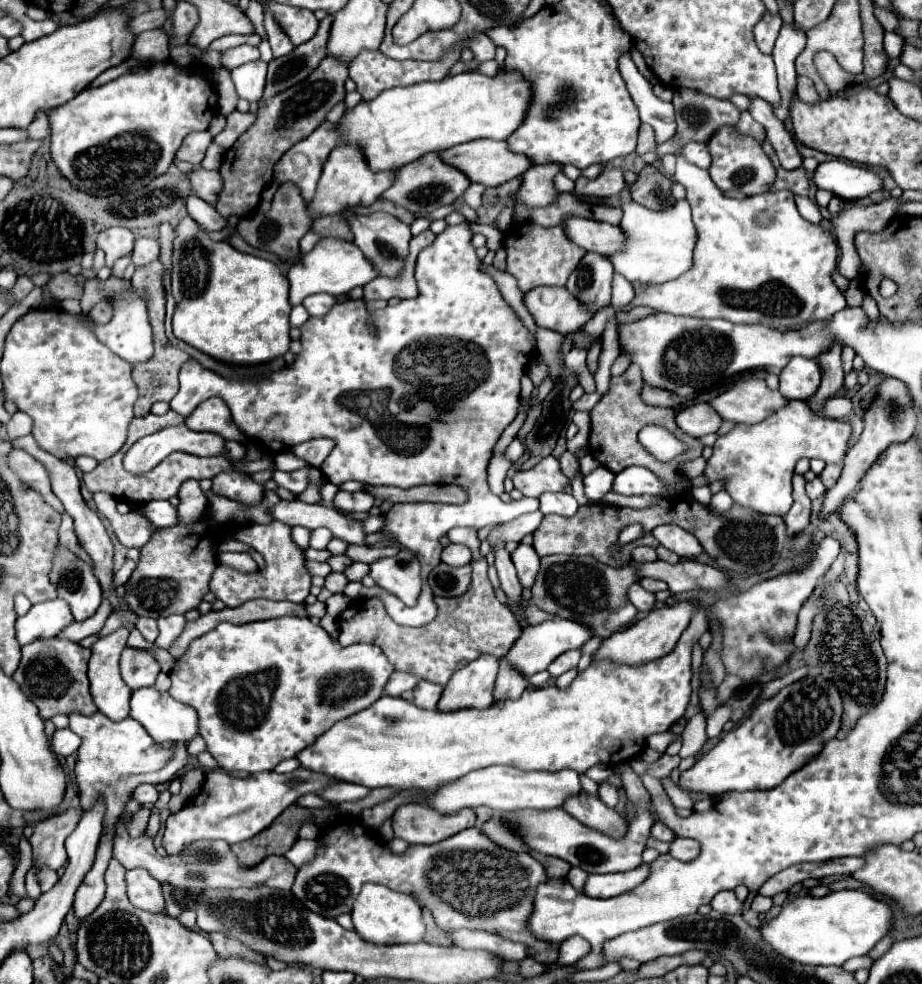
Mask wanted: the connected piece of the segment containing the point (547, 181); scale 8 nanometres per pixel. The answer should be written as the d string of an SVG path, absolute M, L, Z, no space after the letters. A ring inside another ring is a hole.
M542 163L542 165L530 167L530 171L522 175L520 189L512 197L506 197L502 201L502 207L512 209L512 215L514 215L514 209L518 203L522 203L528 209L546 207L554 203L554 199L558 197L558 191L554 187L554 177L560 171L562 171L562 163Z

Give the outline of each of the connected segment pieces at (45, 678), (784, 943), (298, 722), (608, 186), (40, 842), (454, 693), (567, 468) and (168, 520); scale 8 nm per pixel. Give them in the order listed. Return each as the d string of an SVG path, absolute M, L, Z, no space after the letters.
M40 639L22 647L22 659L14 673L14 681L20 685L24 695L38 707L42 719L50 719L58 713L78 711L82 715L92 715L96 711L92 695L88 691L88 659L90 649L78 643L66 643L62 639Z
M844 889L826 897L796 897L786 903L778 917L762 925L762 939L780 955L804 965L844 965L844 961L868 951L892 929L894 911L866 891Z
M278 617L278 619L268 619L268 621L254 621L254 623L244 623L244 625L230 625L230 623L220 623L216 629L208 631L206 635L194 639L186 653L182 657L176 659L176 665L170 671L170 689L168 693L178 699L180 703L186 703L190 707L194 707L198 711L200 717L200 735L204 737L208 751L212 753L212 757L218 761L218 765L228 771L228 773L258 773L258 771L272 771L280 761L296 757L302 749L306 749L308 745L312 745L316 741L316 737L320 737L322 733L326 733L334 723L370 707L374 701L378 701L382 697L382 689L388 681L388 677L392 675L394 667L388 661L388 657L382 653L380 647L376 645L366 645L366 643L358 643L358 645L350 645L350 647L340 647L338 641L334 641L320 625L314 625L308 617Z
M610 169L610 171L602 171L596 179L586 179L580 177L576 181L576 195L582 197L612 197L618 195L624 189L624 179L622 179L622 169Z
M72 807L64 813L46 817L34 825L30 845L34 851L36 867L48 867L58 871L68 861L64 841L70 835L70 831L76 829L80 817L82 811Z
M480 655L458 673L452 675L444 687L438 703L440 711L456 711L462 707L488 707L494 703L494 681L498 675L498 657Z
M564 451L558 461L560 461L560 467L562 467L562 473L564 473L568 479L572 479L572 477L576 475L576 471L578 471L578 461L576 461L576 457L574 457L570 451Z
M150 501L144 503L142 511L146 513L146 519L156 527L172 527L176 525L176 507L172 507L168 501Z

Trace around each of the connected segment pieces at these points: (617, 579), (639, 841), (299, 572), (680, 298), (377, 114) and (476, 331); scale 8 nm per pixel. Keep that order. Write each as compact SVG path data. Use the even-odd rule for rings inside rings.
M548 555L540 559L540 571L532 587L532 603L554 617L574 619L594 627L596 637L610 637L620 627L632 623L638 615L634 605L626 599L626 587L636 583L634 567L614 569L598 563L594 557L578 555Z
M622 763L614 767L616 771L622 771L622 787L626 789L628 799L636 805L636 817L630 821L628 833L624 839L614 841L600 831L594 831L580 821L574 821L564 809L562 811L508 811L500 813L502 823L508 825L524 843L528 849L540 851L544 855L554 855L564 861L568 861L572 867L580 867L588 873L618 873L618 871L630 871L642 863L642 851L646 847L646 839L650 835L650 827L654 823L654 817L650 815L650 793L642 785L642 779L630 769L628 763Z
M278 521L266 523L266 525L254 523L254 525L248 525L244 529L238 529L236 541L242 541L250 547L256 547L256 551L264 557L266 565L264 565L264 569L258 569L254 573L242 573L242 571L234 570L224 563L218 563L218 569L216 569L209 584L209 589L216 595L216 599L224 601L226 607L238 607L244 601L258 599L258 597L272 599L272 601L280 601L280 599L304 601L306 599L306 595L310 593L310 589L306 591L306 583L310 583L312 577L304 567L302 549L296 547L294 541L290 539L288 525L278 523Z
M682 149L676 151L674 177L686 189L686 201L692 207L692 219L698 229L694 267L686 271L686 275L660 285L632 283L634 299L620 309L608 305L602 311L598 311L598 315L594 315L594 319L590 319L584 325L582 329L584 333L602 335L606 323L616 319L618 311L626 313L634 307L650 307L656 311L700 317L700 319L726 319L732 323L762 323L778 331L806 327L806 323L828 319L830 315L846 307L844 293L832 281L832 273L836 269L836 257L838 257L838 243L830 231L822 229L820 225L812 225L800 217L792 191L768 191L754 197L746 197L742 201L726 197L718 187L714 187L714 181L710 179L706 169L700 169L682 157Z
M506 69L494 77L470 71L446 77L438 83L426 81L410 87L386 89L376 99L362 101L352 111L346 111L336 125L324 123L302 143L296 143L286 151L278 161L278 167L274 167L274 181L298 183L302 197L312 201L322 173L322 163L338 143L360 147L362 153L366 153L372 171L398 169L430 151L444 151L482 137L508 139L524 123L530 103L530 81L520 71Z
M462 223L462 225L456 225L456 227L446 227L440 235L436 235L434 243L426 249L420 251L418 255L418 261L416 263L416 281L418 281L418 297L416 299L410 299L410 301L402 301L394 307L384 307L384 309L374 309L374 311L368 311L366 309L366 303L362 299L358 301L346 301L346 303L340 303L340 305L334 305L324 317L310 317L304 325L302 325L302 351L296 355L294 363L292 365L286 365L282 371L274 371L270 373L268 377L260 377L260 379L228 379L228 377L222 377L206 367L202 367L196 359L188 359L182 369L180 369L180 391L176 393L176 397L170 401L170 407L178 413L182 413L184 417L188 417L202 401L210 399L210 397L220 397L226 401L226 405L230 407L232 417L234 417L234 423L254 441L262 443L262 447L268 447L270 451L278 451L276 443L290 449L298 443L304 443L304 441L310 441L310 439L316 439L316 437L330 437L336 441L336 447L332 449L332 453L328 455L328 459L322 463L322 473L328 477L328 481L332 481L334 485L340 485L342 481L360 481L360 483L368 483L368 485L396 485L396 487L402 487L402 489L410 489L414 485L458 485L462 487L466 493L468 493L468 501L464 505L444 505L444 503L406 503L406 505L394 505L386 517L384 517L384 527L380 529L382 533L386 535L392 535L394 537L394 543L398 543L400 547L412 551L420 565L422 565L422 593L418 597L418 603L414 607L406 607L396 595L380 589L380 587L362 587L360 591L360 597L376 597L384 603L388 615L398 623L398 625L406 625L406 627L422 627L426 623L430 623L436 613L438 613L438 607L434 603L434 593L430 591L428 587L428 573L440 563L440 553L442 553L442 545L440 545L440 539L452 529L452 527L472 527L472 529L482 529L482 527L490 527L490 525L500 525L500 523L508 523L520 515L526 515L526 513L532 513L532 511L538 511L540 507L540 501L537 498L523 497L520 500L513 500L511 502L504 502L500 497L492 495L490 489L488 489L488 483L486 483L486 469L488 469L488 463L490 463L490 457L494 453L494 445L496 441L500 439L502 431L516 419L518 415L518 409L520 409L520 379L522 375L526 373L526 367L532 359L532 355L536 353L536 339L534 335L524 327L524 323L520 321L520 317L512 311L512 307L502 299L494 279L484 273L480 267L482 267L482 261L476 257L476 249L472 245L472 231L470 231L470 223ZM370 321L376 329L376 333L370 333ZM386 403L388 403L388 413L392 417L396 417L396 421L400 421L402 425L386 425Z

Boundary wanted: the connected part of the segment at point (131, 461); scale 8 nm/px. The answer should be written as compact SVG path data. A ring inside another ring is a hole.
M186 423L164 427L164 429L156 431L154 435L148 435L146 439L140 439L138 443L134 443L124 457L124 467L126 467L126 471L140 475L140 473L150 471L150 467L158 465L164 457L168 457L174 451L182 451L182 453L190 453L190 455L198 455L198 457L224 455L224 439L220 435L214 435L214 433L194 433L186 427Z

